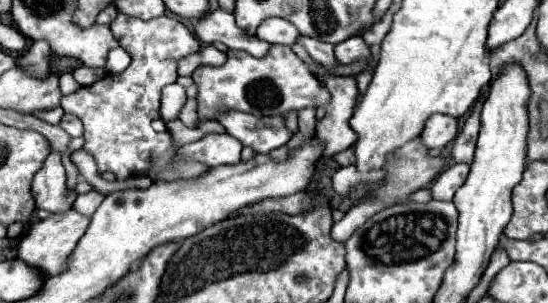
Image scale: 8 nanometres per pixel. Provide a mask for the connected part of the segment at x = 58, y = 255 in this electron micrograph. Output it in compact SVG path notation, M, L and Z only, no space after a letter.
M74 208L66 210L66 214L52 214L46 220L34 222L18 244L18 258L24 260L26 264L38 268L46 276L60 274L62 270L66 270L70 254L74 252L78 240L84 236L84 232L88 228L88 222L90 222L90 218L76 212Z

